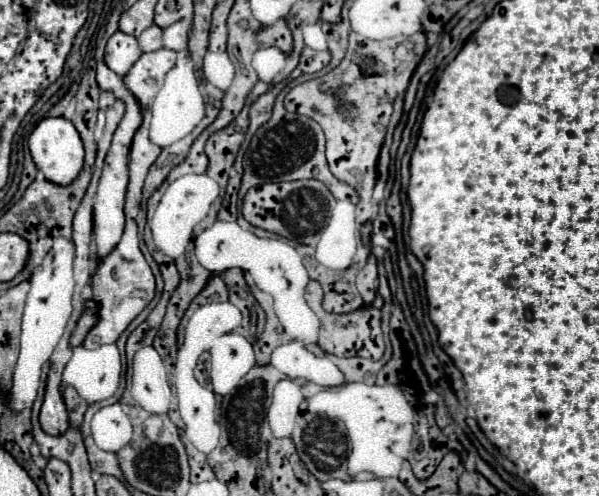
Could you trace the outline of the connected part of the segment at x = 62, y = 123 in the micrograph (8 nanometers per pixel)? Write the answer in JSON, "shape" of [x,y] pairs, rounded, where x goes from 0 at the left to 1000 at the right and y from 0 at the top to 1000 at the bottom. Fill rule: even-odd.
{"shape":[[[105,234],[72,238],[48,274],[48,302],[62,339],[92,371],[119,371],[139,339],[139,286],[129,258]]]}

